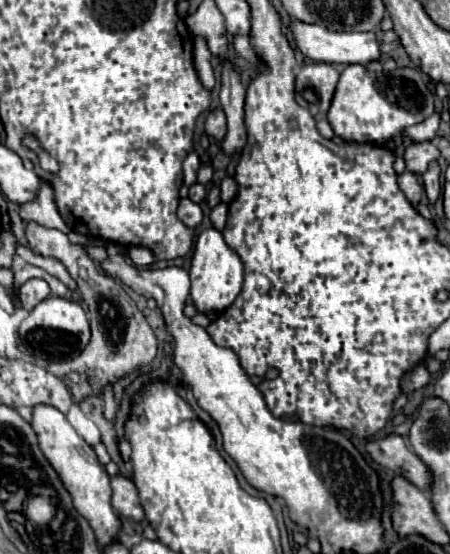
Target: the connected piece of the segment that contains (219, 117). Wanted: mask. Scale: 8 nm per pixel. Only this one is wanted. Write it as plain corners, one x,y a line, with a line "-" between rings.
212,110
206,118
206,134
222,140
226,136
226,116
222,110

